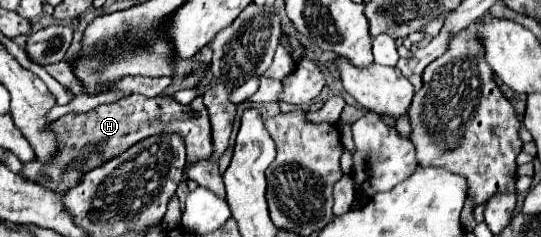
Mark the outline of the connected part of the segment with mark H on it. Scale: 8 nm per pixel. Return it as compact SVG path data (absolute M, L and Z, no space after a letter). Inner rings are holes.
M132 94L128 98L122 98L108 106L98 106L90 112L76 114L68 112L60 120L52 124L52 130L58 136L60 150L54 156L50 164L42 164L40 160L32 164L24 164L24 178L40 180L40 184L48 184L50 188L56 188L56 192L68 192L78 184L78 178L88 172L90 168L100 166L102 162L118 156L120 152L128 150L142 138L148 138L152 134L162 132L180 132L186 140L188 150L188 162L198 158L210 158L214 152L212 148L212 126L208 118L208 110L202 102L202 98L192 100L190 104L178 104L170 96L154 96L146 98L142 94Z

